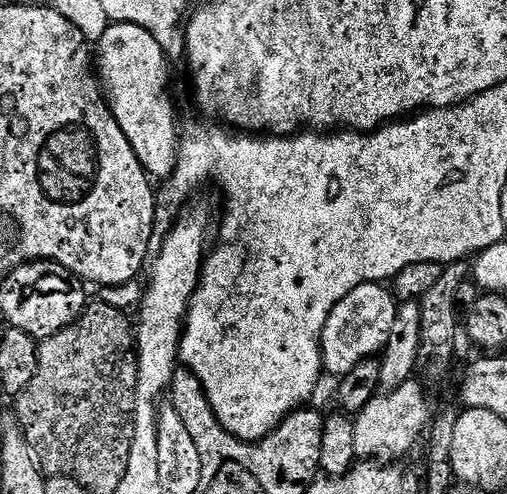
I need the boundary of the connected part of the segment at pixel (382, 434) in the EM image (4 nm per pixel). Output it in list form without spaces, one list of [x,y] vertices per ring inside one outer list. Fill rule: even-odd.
[[[414,380],[401,383],[401,387],[390,391],[380,392],[372,397],[371,401],[354,418],[356,435],[356,458],[359,459],[395,459],[391,457],[403,457],[421,438],[428,432],[433,421],[433,408],[431,401],[422,384],[415,385]]]

